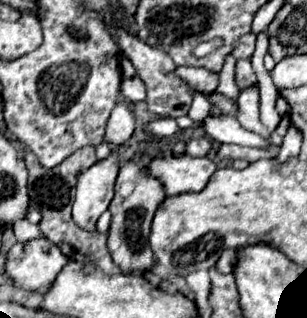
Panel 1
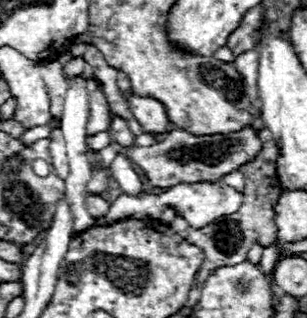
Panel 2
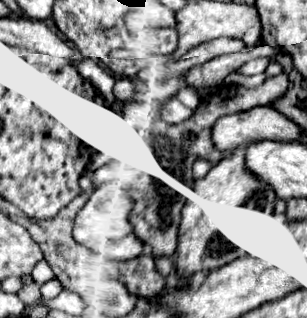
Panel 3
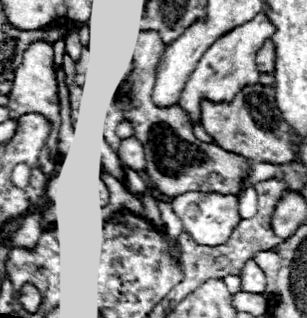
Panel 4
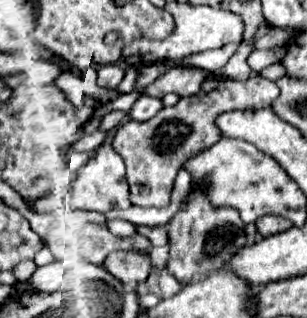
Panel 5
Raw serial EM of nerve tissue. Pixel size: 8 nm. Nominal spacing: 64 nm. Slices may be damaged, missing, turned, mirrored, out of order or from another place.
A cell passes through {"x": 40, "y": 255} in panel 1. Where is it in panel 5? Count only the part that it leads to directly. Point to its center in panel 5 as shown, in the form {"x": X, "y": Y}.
{"x": 130, "y": 268}

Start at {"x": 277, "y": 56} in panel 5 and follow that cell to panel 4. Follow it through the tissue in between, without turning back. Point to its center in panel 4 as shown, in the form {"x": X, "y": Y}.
{"x": 74, "y": 46}

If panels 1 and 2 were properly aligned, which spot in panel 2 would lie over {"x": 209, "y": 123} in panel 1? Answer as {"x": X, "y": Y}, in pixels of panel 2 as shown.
{"x": 97, "y": 125}

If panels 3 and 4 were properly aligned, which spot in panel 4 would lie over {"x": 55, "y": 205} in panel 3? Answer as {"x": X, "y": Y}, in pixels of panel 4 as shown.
{"x": 179, "y": 256}

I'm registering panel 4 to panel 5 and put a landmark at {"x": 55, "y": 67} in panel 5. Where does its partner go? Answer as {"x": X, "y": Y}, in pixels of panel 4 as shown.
{"x": 24, "y": 234}

